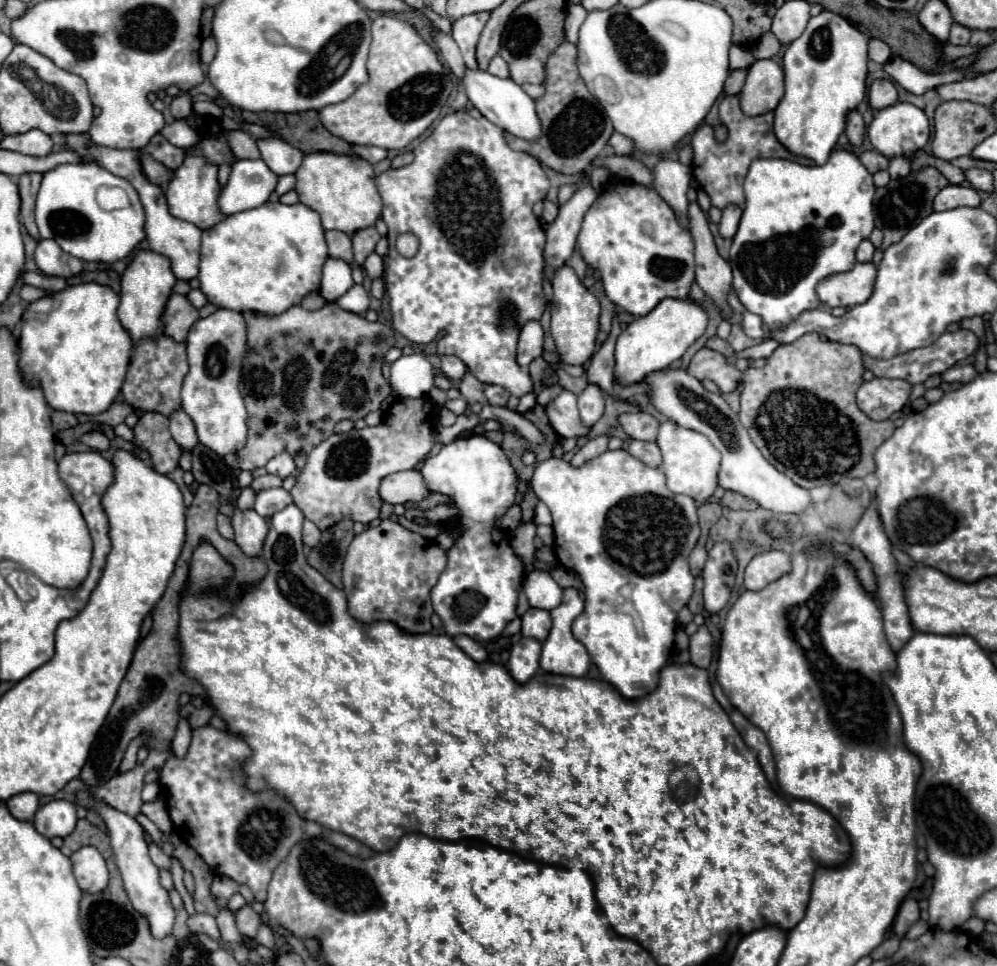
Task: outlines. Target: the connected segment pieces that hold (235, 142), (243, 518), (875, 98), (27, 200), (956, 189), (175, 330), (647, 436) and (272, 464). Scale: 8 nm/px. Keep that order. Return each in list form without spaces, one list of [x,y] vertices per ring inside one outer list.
[[[228,131],[230,147],[236,159],[260,159],[260,151],[256,151],[256,141],[244,131]]]
[[[234,511],[232,527],[236,533],[236,545],[244,551],[244,555],[258,557],[264,547],[264,539],[268,535],[266,519],[262,519],[256,511]]]
[[[876,79],[868,93],[868,103],[872,111],[880,111],[898,101],[898,91],[890,79]]]
[[[28,173],[28,175],[20,175],[18,177],[18,187],[20,187],[20,199],[22,199],[22,223],[26,227],[26,231],[30,233],[30,237],[34,241],[40,241],[38,235],[38,227],[34,221],[34,203],[36,203],[36,195],[42,183],[42,175],[40,173]]]
[[[948,185],[934,199],[934,211],[946,211],[956,207],[978,207],[980,195],[972,187],[964,185]]]
[[[172,293],[164,309],[164,333],[176,343],[186,343],[192,323],[198,319],[198,311],[188,303],[184,295]]]
[[[642,411],[620,415],[620,425],[632,439],[640,439],[640,441],[656,441],[656,431],[660,427],[656,417]]]
[[[284,451],[284,453],[280,453],[278,457],[274,457],[274,459],[270,459],[270,461],[268,461],[266,471],[268,471],[270,475],[278,475],[278,477],[290,477],[290,475],[296,471],[296,465],[294,465],[292,457],[290,457],[290,455]]]

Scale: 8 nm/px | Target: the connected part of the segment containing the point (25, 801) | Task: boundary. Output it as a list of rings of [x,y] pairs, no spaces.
[[[34,793],[14,795],[14,797],[10,797],[6,801],[6,807],[16,819],[32,823],[32,819],[34,819],[34,815],[38,811],[38,795],[34,795]]]

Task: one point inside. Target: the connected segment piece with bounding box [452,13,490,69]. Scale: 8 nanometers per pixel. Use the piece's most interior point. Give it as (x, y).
(466, 31)

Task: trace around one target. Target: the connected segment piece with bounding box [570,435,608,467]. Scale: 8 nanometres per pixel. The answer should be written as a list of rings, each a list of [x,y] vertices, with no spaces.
[[[600,435],[600,437],[594,437],[594,439],[588,439],[580,449],[578,453],[572,457],[572,465],[574,467],[582,467],[586,461],[602,455],[606,451],[606,445],[608,445],[608,437],[606,435]]]

